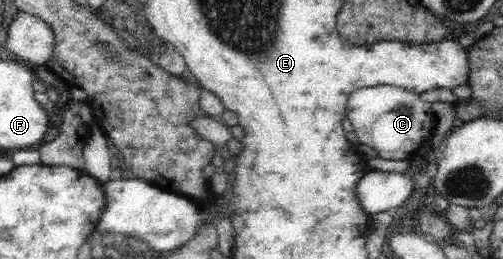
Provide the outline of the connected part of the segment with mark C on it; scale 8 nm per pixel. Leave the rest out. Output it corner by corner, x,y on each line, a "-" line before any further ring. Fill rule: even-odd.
376,85
353,91
348,98
346,117
352,122
360,144
373,148
377,156
385,160
410,159
431,139
436,124
431,103
394,85

